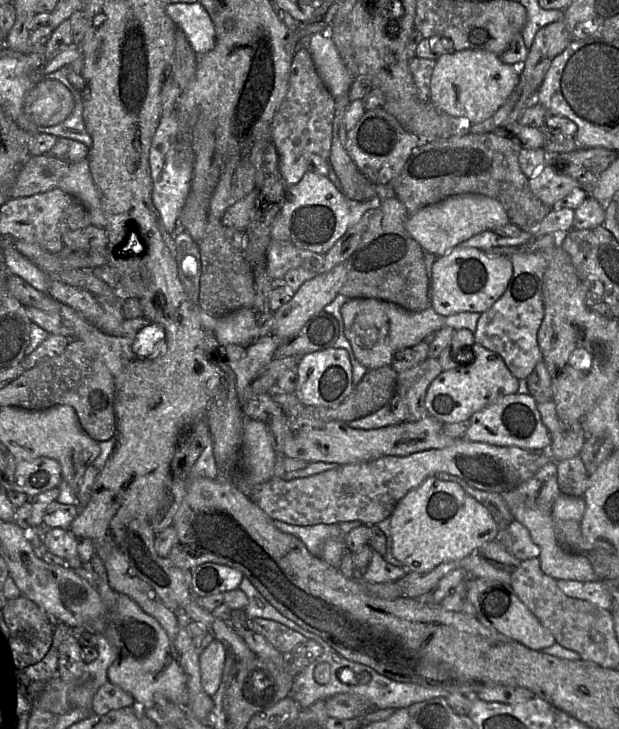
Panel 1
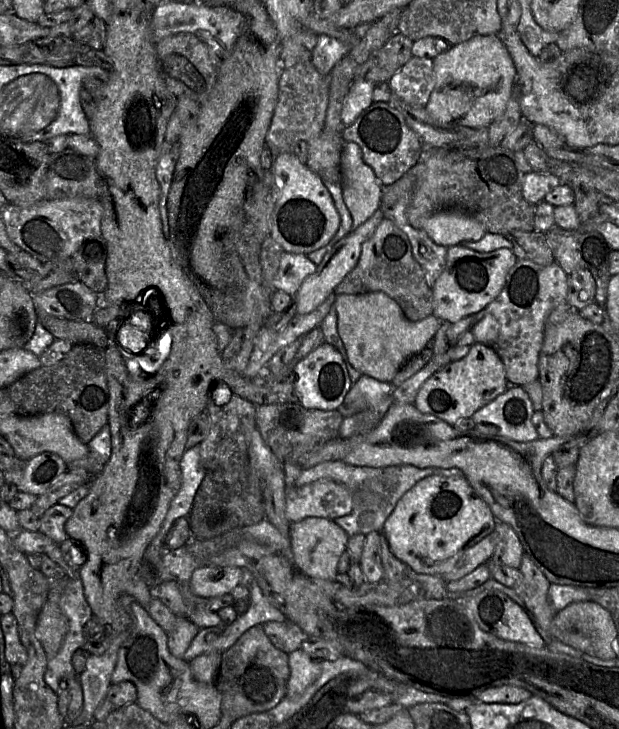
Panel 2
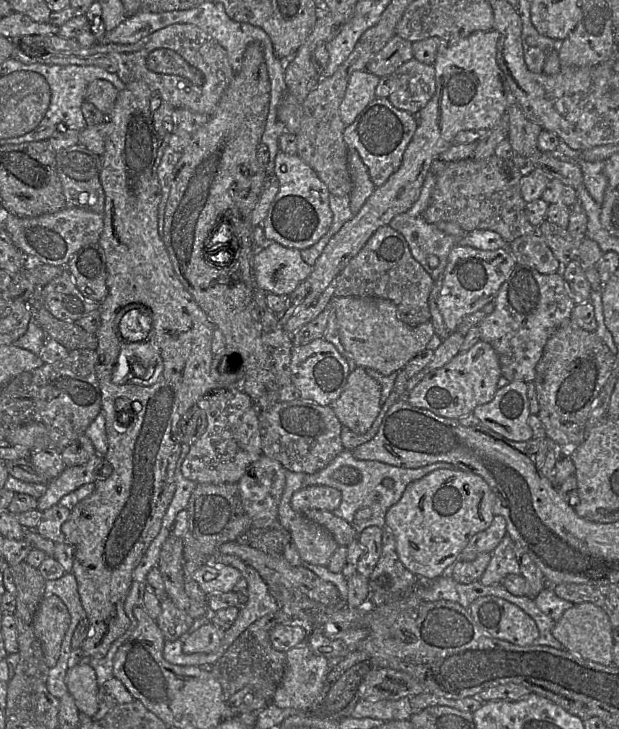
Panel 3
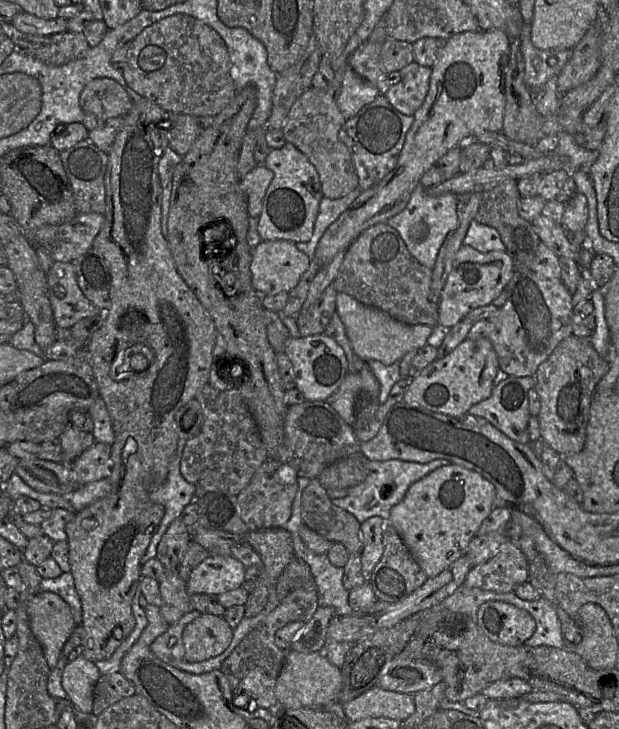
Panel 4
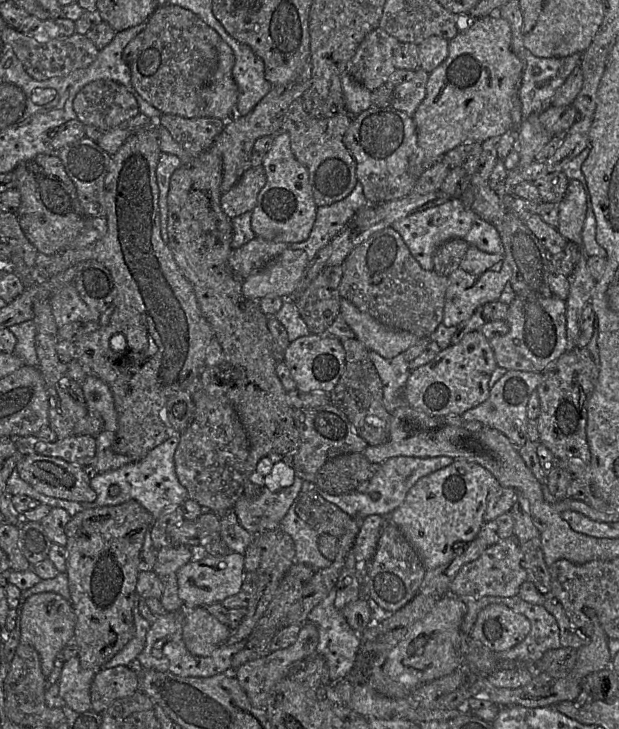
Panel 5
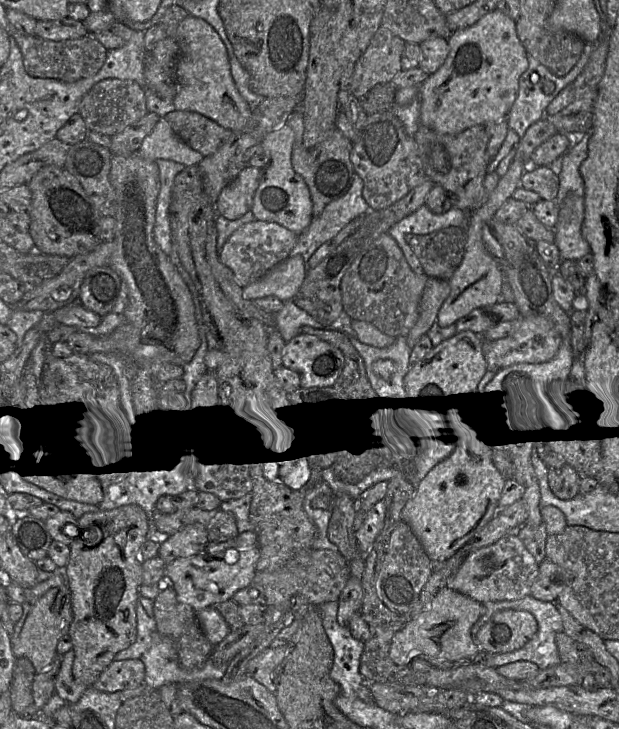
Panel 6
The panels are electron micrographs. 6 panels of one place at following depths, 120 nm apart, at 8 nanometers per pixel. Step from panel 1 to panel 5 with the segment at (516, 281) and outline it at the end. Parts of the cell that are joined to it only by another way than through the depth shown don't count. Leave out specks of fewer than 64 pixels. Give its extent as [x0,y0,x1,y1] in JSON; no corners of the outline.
[490,294,570,372]

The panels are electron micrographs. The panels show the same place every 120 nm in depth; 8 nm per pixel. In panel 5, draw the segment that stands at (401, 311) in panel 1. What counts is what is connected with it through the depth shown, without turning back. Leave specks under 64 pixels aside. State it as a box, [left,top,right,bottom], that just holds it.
[340,298,419,359]

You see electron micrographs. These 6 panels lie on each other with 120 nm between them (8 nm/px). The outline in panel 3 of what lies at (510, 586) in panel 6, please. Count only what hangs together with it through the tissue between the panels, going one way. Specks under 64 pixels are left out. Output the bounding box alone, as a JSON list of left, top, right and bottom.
[479,534,520,585]

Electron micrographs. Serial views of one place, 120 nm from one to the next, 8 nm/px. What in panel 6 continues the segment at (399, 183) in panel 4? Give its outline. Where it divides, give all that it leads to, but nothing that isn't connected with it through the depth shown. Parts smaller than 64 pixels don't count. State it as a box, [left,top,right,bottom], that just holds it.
[419,9,529,134]

